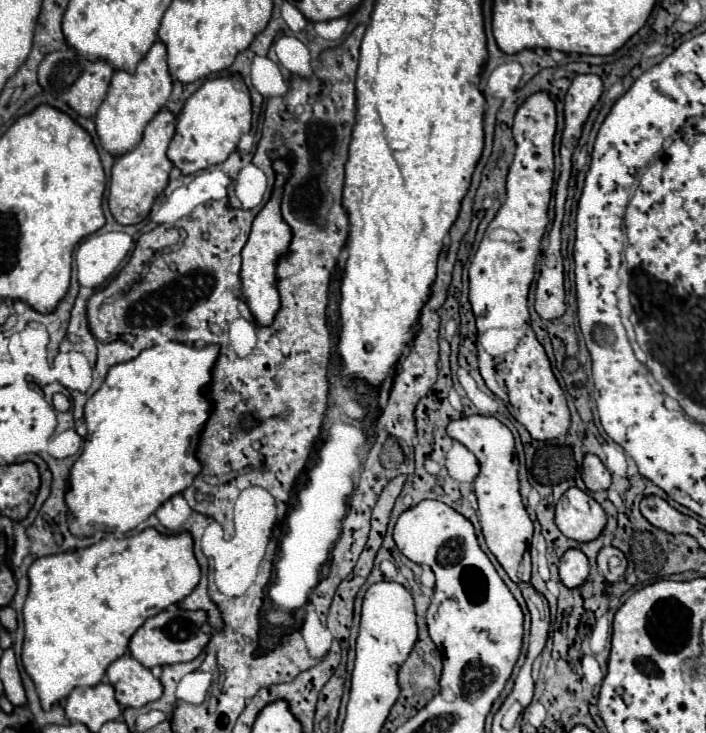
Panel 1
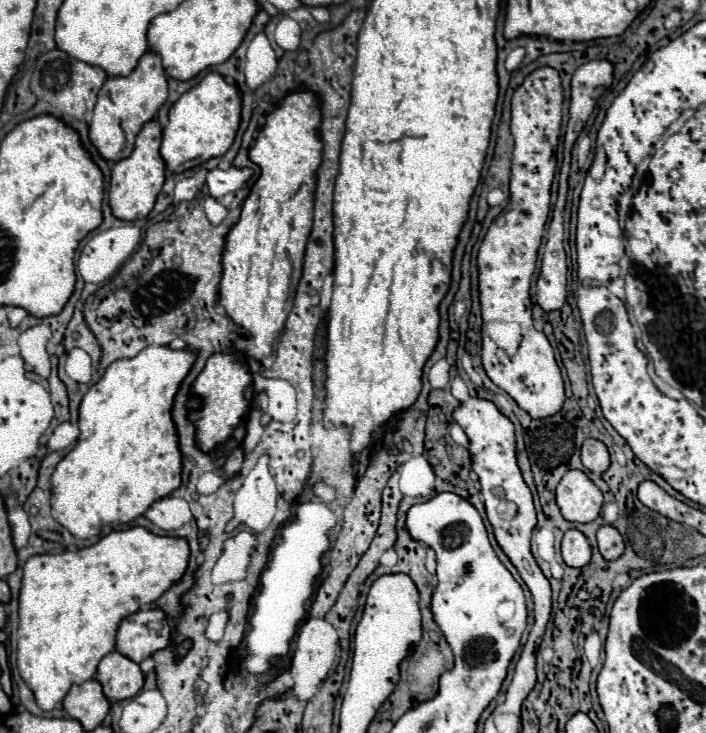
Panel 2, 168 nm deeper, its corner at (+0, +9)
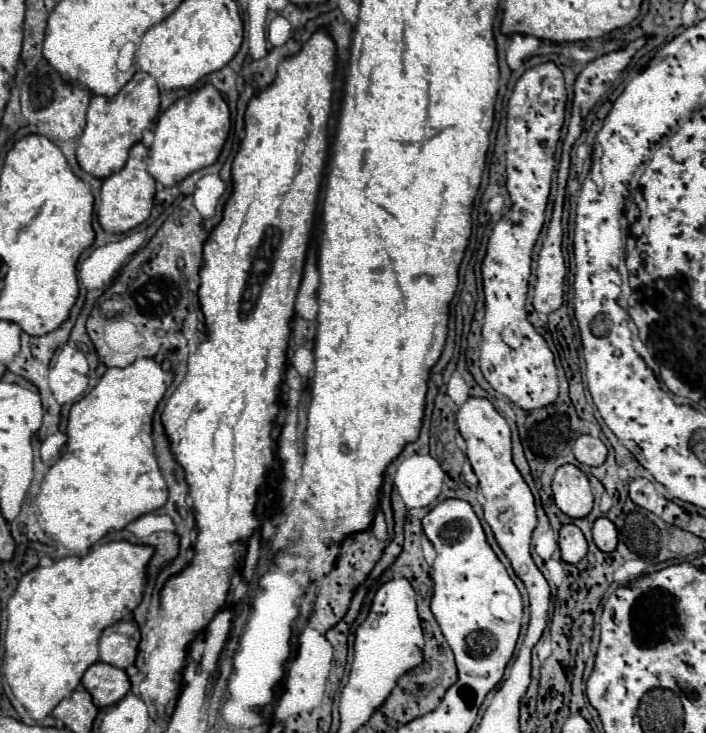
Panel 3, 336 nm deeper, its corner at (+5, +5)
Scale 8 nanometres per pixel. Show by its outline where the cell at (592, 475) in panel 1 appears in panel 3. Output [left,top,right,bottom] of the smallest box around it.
[573,435,607,467]

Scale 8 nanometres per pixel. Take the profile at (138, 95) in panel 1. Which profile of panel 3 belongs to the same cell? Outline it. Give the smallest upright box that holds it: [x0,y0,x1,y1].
[77,71,159,179]

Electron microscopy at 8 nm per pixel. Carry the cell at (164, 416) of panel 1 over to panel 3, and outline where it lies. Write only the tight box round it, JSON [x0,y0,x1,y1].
[35,359,173,555]

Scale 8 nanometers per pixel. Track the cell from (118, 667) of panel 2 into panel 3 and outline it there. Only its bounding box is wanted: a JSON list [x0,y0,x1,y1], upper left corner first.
[81,661,131,709]

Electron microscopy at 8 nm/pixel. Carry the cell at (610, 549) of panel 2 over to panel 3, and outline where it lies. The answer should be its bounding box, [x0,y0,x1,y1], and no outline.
[593,517,617,553]

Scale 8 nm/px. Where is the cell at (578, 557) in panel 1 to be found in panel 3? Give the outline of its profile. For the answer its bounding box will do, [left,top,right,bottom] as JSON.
[559,523,587,563]

